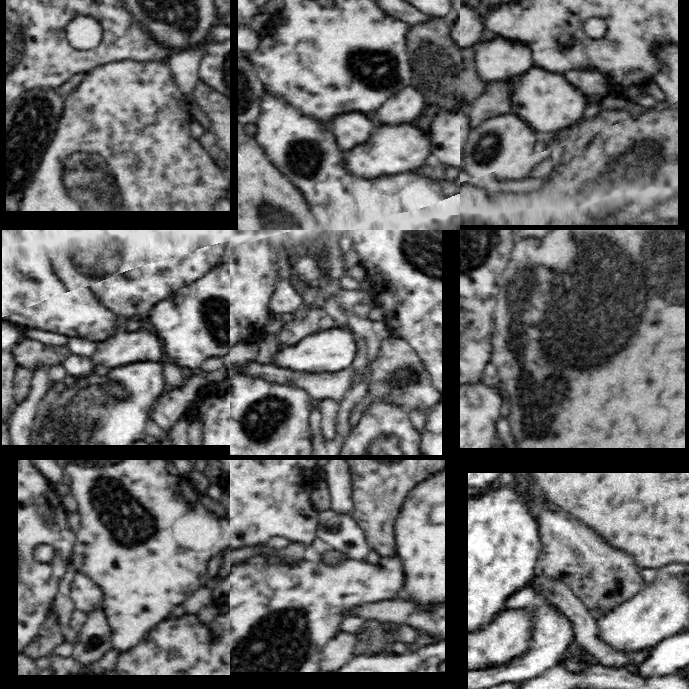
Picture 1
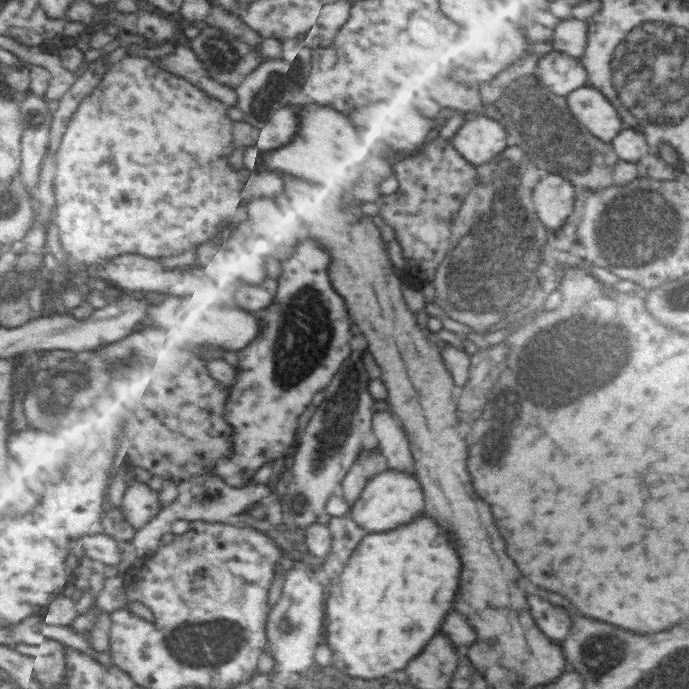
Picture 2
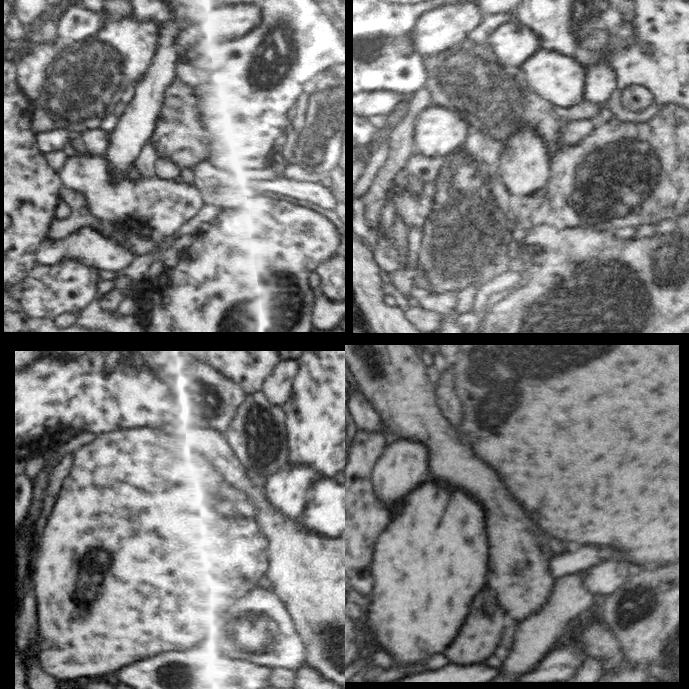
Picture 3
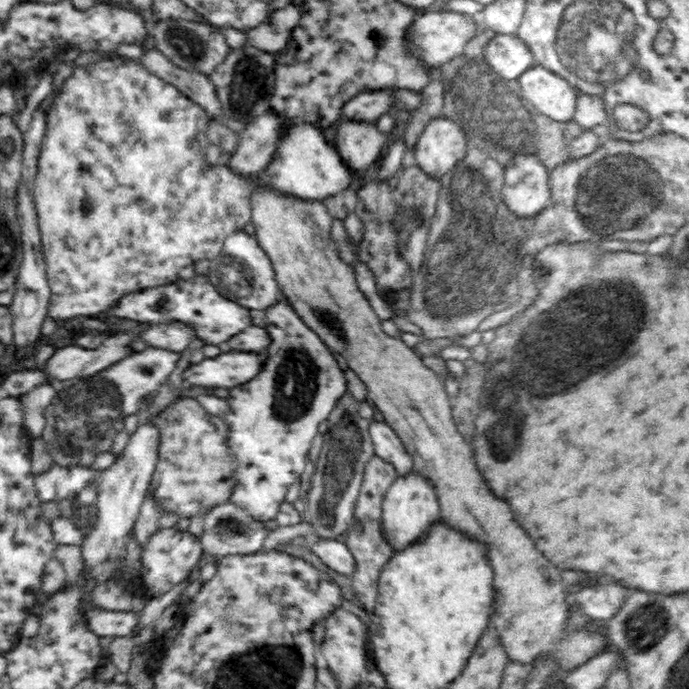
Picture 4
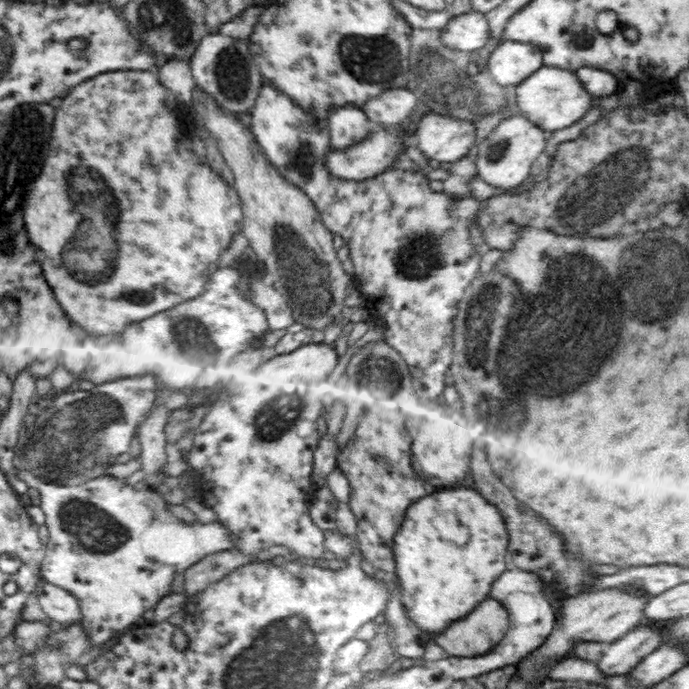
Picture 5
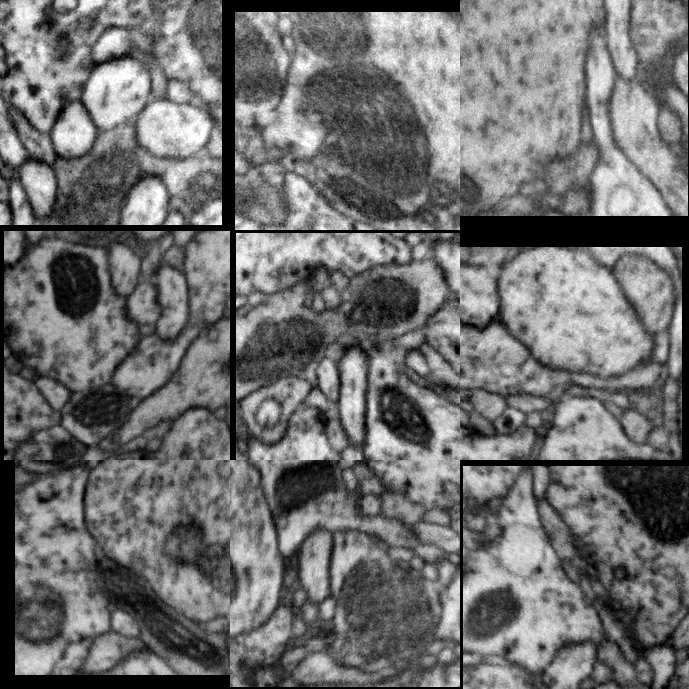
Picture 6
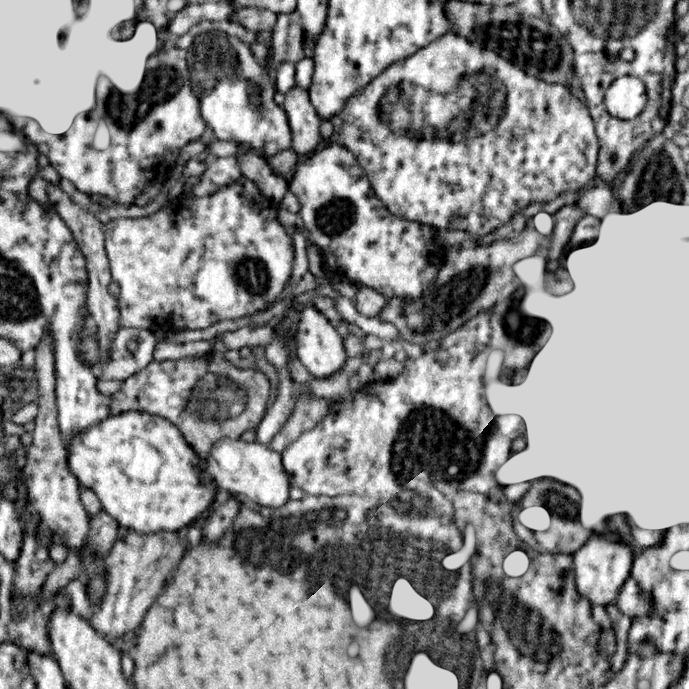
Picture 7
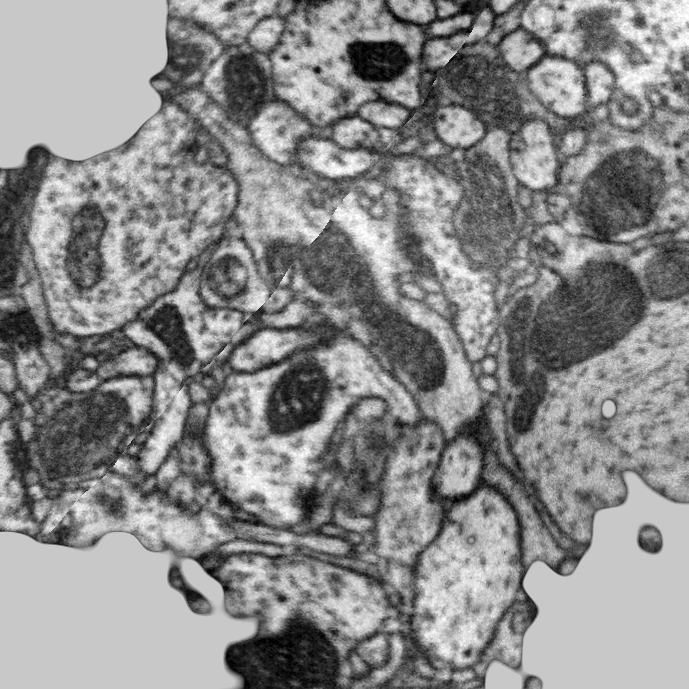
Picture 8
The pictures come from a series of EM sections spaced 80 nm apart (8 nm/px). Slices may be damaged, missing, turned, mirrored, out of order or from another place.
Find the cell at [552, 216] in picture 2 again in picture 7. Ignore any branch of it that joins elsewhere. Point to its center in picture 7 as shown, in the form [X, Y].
[560, 518]

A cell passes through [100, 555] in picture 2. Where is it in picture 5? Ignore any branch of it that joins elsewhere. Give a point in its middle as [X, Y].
[60, 605]

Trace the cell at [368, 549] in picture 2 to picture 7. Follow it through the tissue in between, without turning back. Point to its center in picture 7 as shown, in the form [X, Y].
[146, 478]

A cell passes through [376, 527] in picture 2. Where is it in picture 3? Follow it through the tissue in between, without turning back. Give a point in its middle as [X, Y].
[404, 464]

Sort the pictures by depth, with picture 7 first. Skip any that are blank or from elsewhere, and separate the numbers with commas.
7, 1, 5, 6, 8, 3, 4, 2

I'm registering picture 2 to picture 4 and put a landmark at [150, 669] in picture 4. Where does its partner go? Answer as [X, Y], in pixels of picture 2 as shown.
[104, 605]

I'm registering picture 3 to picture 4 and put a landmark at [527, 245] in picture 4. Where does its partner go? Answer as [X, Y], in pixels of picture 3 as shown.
[522, 227]

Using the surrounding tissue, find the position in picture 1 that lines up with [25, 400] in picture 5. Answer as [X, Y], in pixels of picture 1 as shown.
[41, 378]

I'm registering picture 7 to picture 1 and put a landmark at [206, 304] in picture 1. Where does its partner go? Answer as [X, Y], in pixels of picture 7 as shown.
[352, 198]

